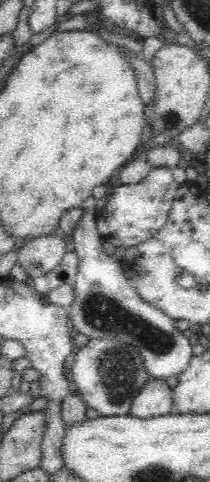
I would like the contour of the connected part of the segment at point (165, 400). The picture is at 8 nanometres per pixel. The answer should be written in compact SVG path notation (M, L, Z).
M149 379L134 397L129 414L136 418L164 416L172 411L172 383Z

